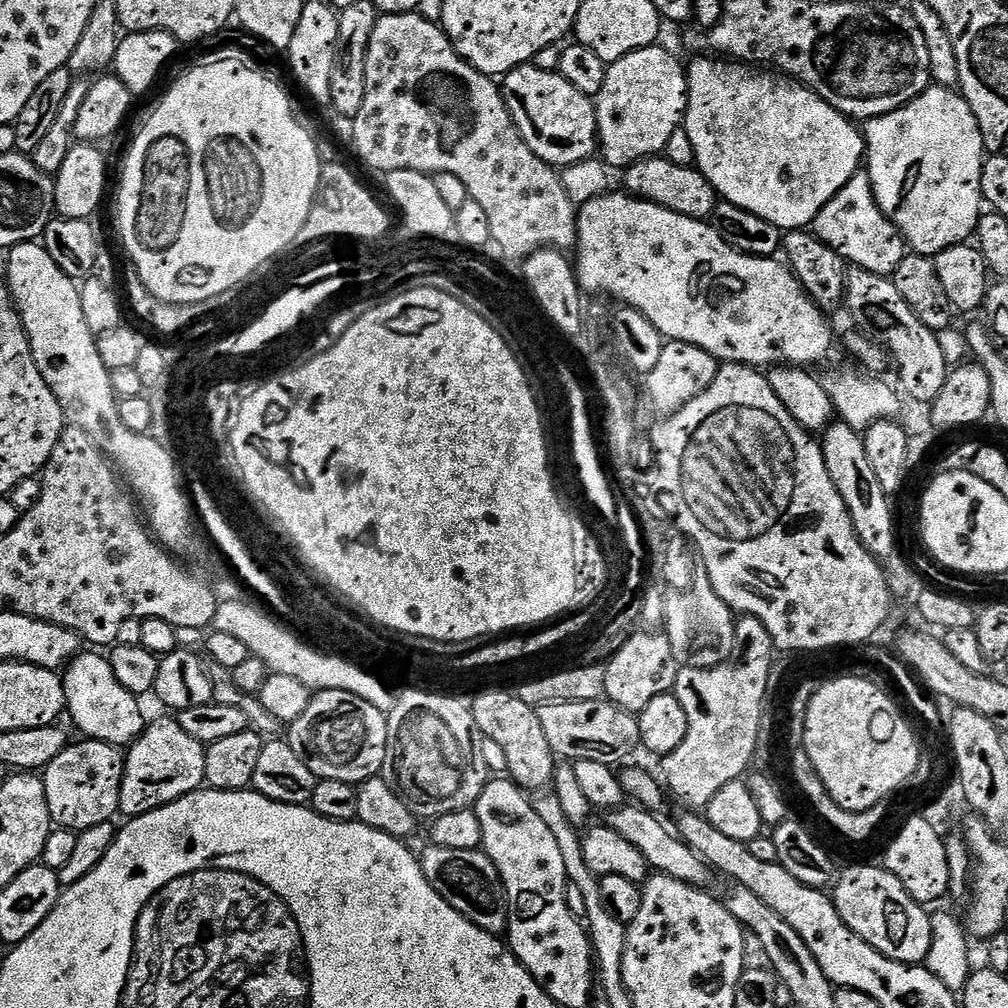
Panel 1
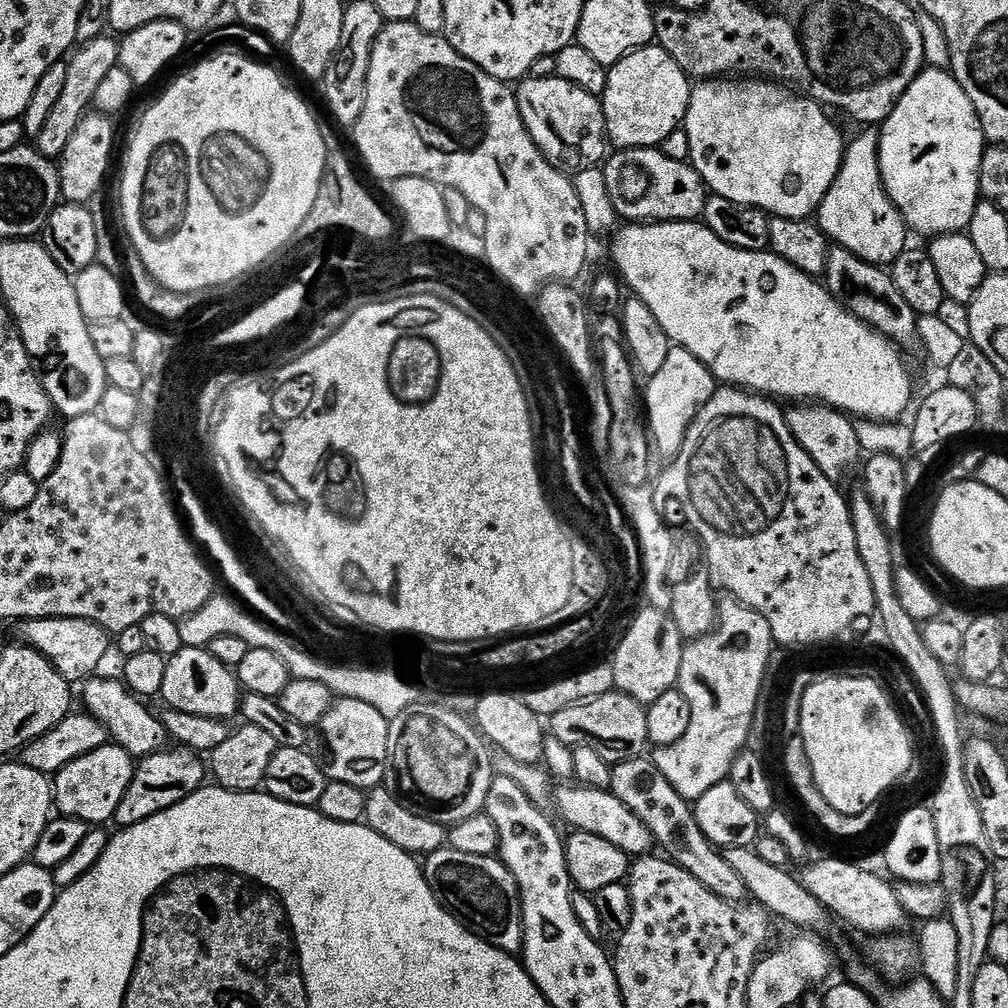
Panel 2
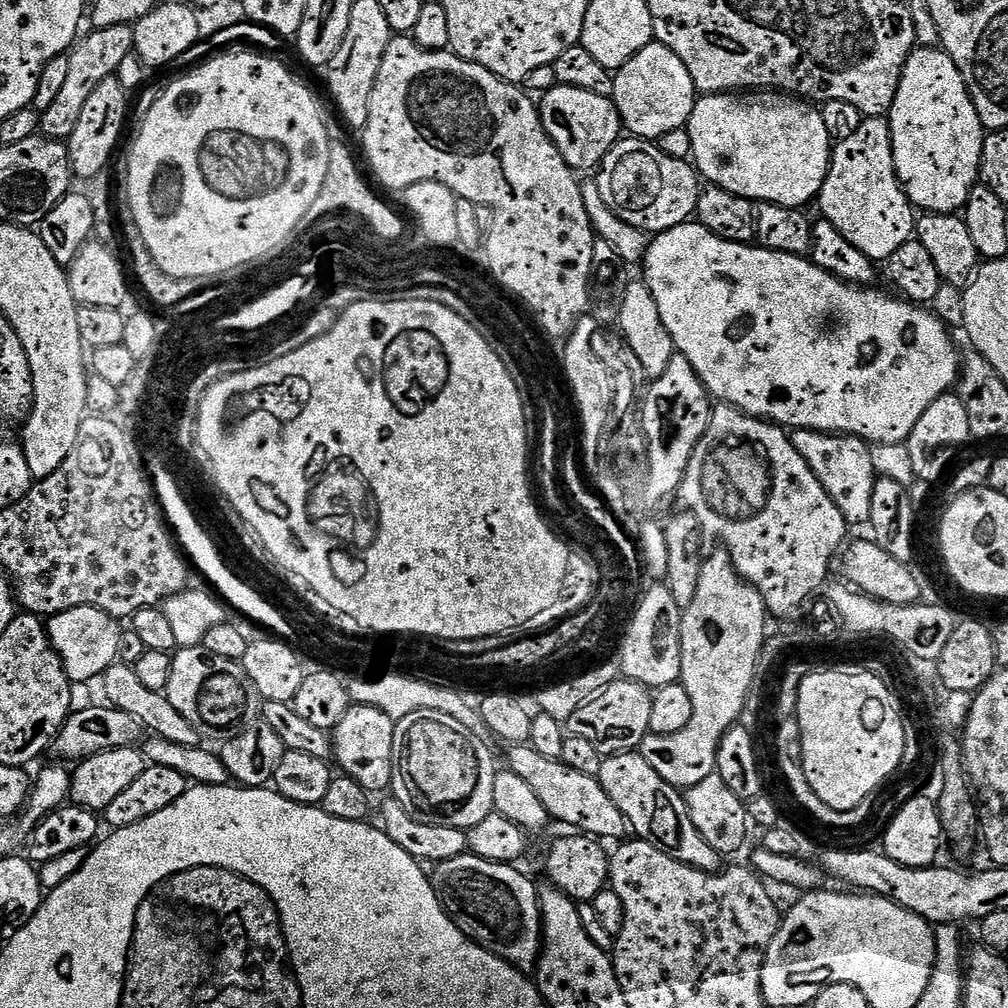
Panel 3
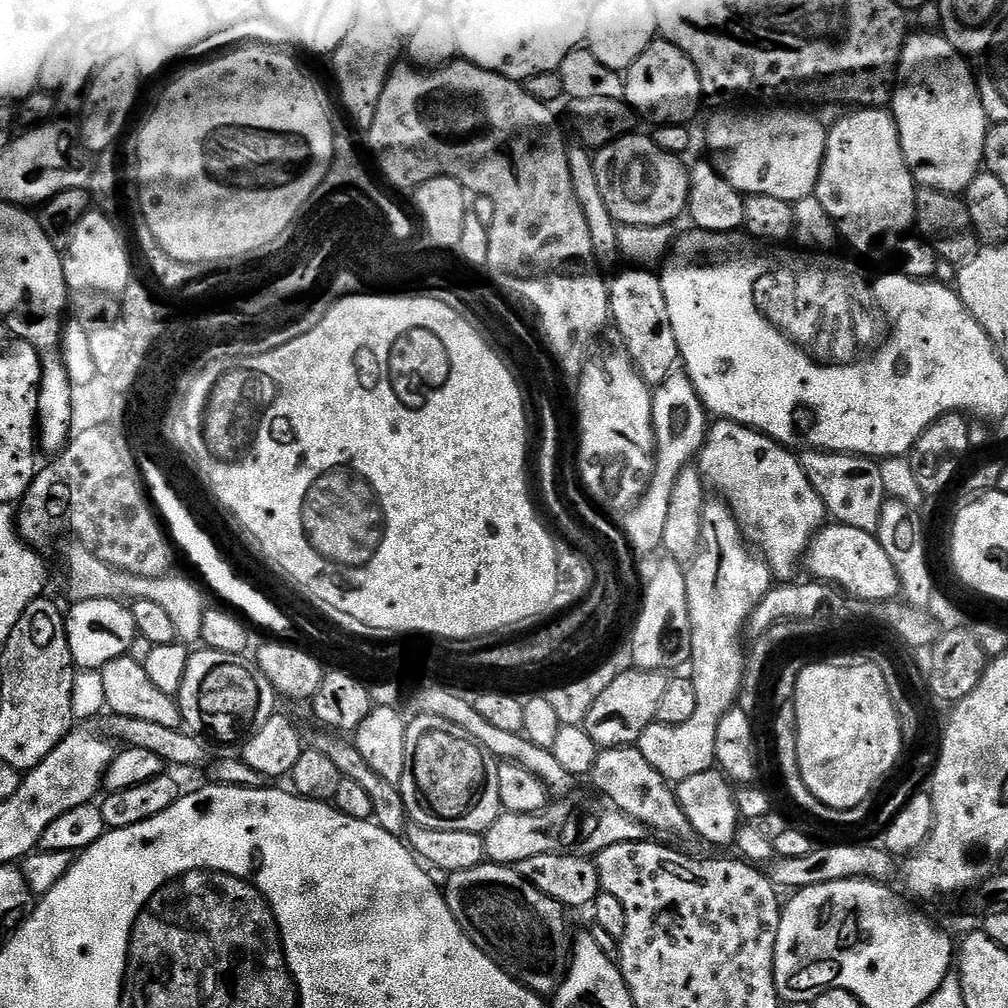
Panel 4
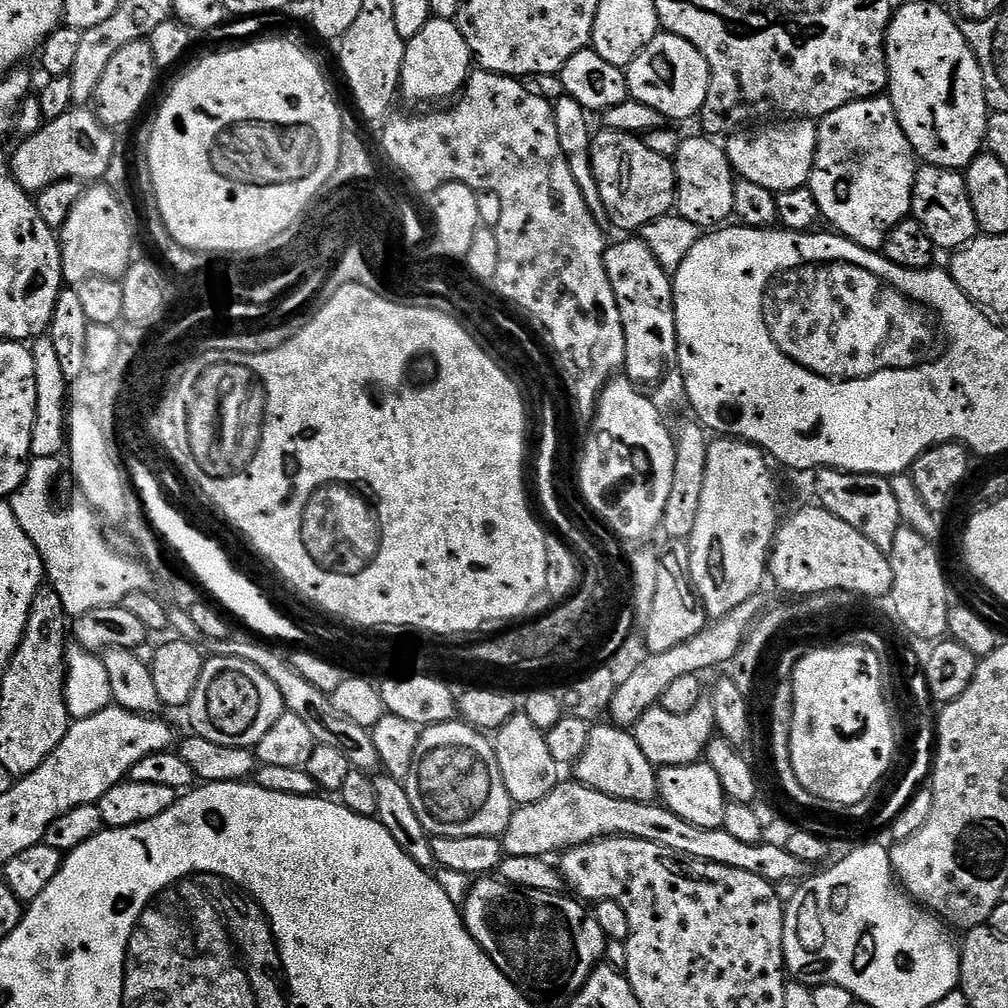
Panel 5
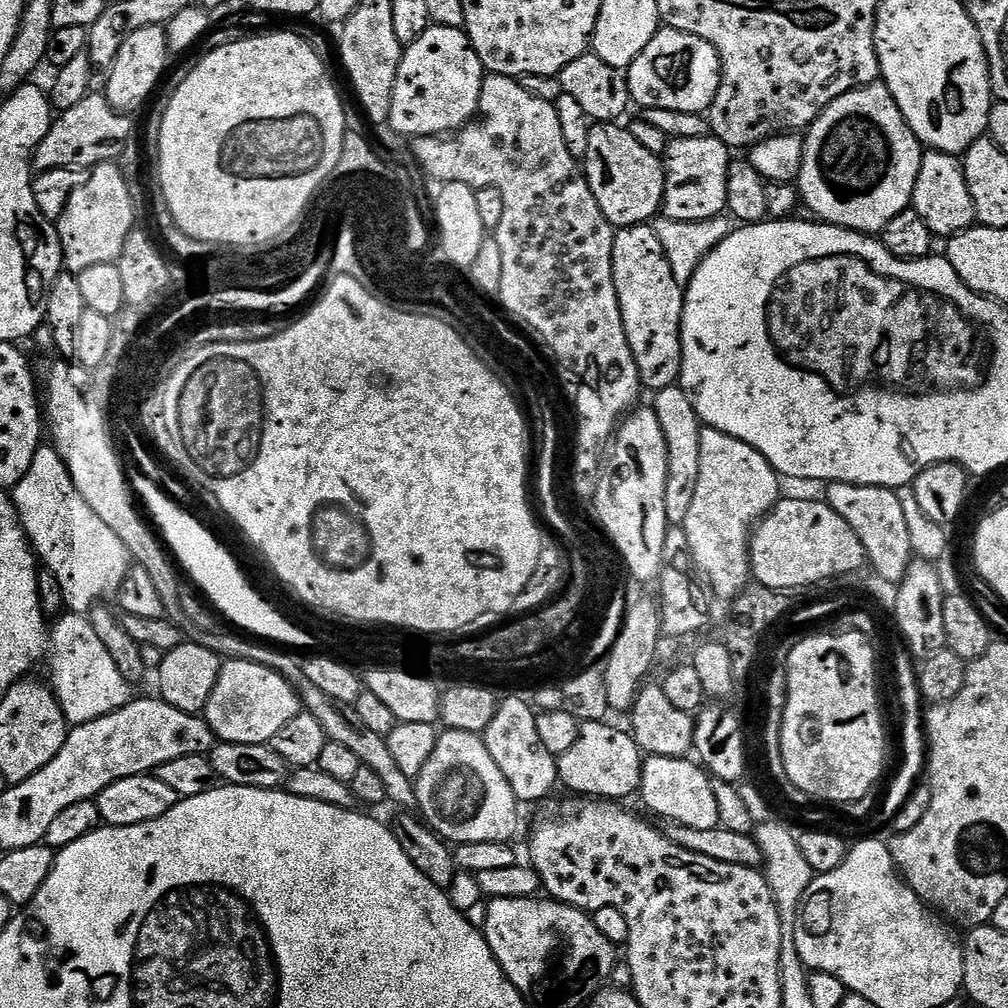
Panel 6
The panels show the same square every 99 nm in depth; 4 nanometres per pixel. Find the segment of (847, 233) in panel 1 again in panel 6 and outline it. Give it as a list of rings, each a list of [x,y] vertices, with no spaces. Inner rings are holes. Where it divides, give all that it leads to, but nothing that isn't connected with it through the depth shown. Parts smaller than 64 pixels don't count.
[[[877,82],[865,88],[855,88],[853,92],[842,94],[842,98],[830,102],[824,113],[806,129],[803,142],[798,196],[803,207],[805,204],[813,212],[809,212],[813,217],[826,224],[848,228],[851,232],[879,234],[890,218],[898,218],[898,214],[909,211],[925,149],[892,101],[887,84]]]

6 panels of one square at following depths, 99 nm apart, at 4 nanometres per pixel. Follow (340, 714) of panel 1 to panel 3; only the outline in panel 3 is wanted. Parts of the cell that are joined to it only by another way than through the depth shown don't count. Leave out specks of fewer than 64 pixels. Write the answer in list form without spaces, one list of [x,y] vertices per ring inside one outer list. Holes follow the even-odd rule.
[[[349,708],[346,718],[334,730],[334,760],[340,763],[339,771],[358,782],[368,793],[376,794],[392,787],[392,759],[396,725],[382,708]]]

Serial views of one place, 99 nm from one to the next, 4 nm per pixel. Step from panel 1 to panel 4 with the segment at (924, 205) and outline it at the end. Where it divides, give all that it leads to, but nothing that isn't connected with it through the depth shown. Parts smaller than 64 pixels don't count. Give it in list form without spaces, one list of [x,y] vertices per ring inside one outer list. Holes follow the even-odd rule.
[[[920,32],[905,39],[890,111],[896,117],[902,154],[917,185],[939,192],[967,193],[970,182],[982,170],[990,121],[968,61],[947,36]]]

